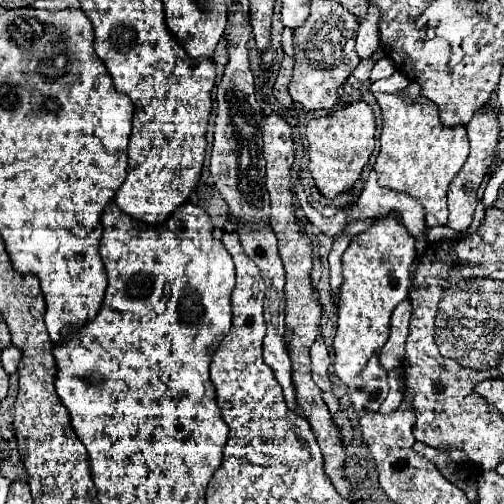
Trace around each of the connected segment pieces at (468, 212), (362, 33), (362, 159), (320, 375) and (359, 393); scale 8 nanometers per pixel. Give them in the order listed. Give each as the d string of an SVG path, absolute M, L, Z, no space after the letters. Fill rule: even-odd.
M486 105L484 111L480 111L466 125L466 131L468 131L468 139L470 139L470 155L468 155L464 167L454 177L454 181L450 183L450 189L448 189L448 209L450 209L448 227L454 229L454 231L466 231L470 227L470 223L472 223L472 215L474 215L474 207L476 207L476 191L478 191L478 187L484 181L486 169L492 163L492 157L494 157L494 151L496 151L496 143L498 143L498 119L496 119L494 111Z
M370 3L368 15L360 23L358 37L356 37L356 53L360 59L368 59L380 47L380 35L376 23L378 23L378 9Z
M364 101L352 103L332 115L312 119L306 125L306 139L310 143L308 171L312 173L312 179L324 197L332 199L354 187L374 151L374 131L374 113Z
M318 339L310 349L312 359L312 379L322 391L330 391L330 379L328 379L328 367L330 367L330 355L324 345L324 339Z
M384 217L372 229L356 235L342 255L344 283L338 291L334 375L348 389L358 417L376 413L386 399L388 381L386 371L378 361L378 353L390 335L390 315L394 307L408 299L412 285L410 267L414 259L414 237L394 217Z

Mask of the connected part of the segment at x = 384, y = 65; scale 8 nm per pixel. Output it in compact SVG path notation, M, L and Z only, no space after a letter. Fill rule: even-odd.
M382 57L380 61L376 61L370 79L372 79L372 81L378 81L378 79L384 79L384 77L390 77L394 71L396 71L394 63L392 63L388 57Z

